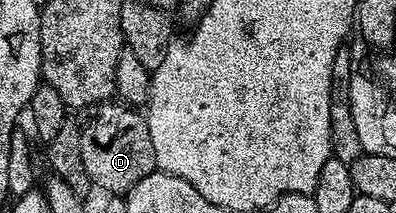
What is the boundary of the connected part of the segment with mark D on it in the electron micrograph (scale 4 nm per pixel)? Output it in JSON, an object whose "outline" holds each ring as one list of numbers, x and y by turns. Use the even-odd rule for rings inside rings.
{"outline":[[105,103,95,106,92,115,80,130,82,167,86,167,86,175,97,190,127,195,146,175,157,172,154,143,150,143,145,114,124,103]]}

